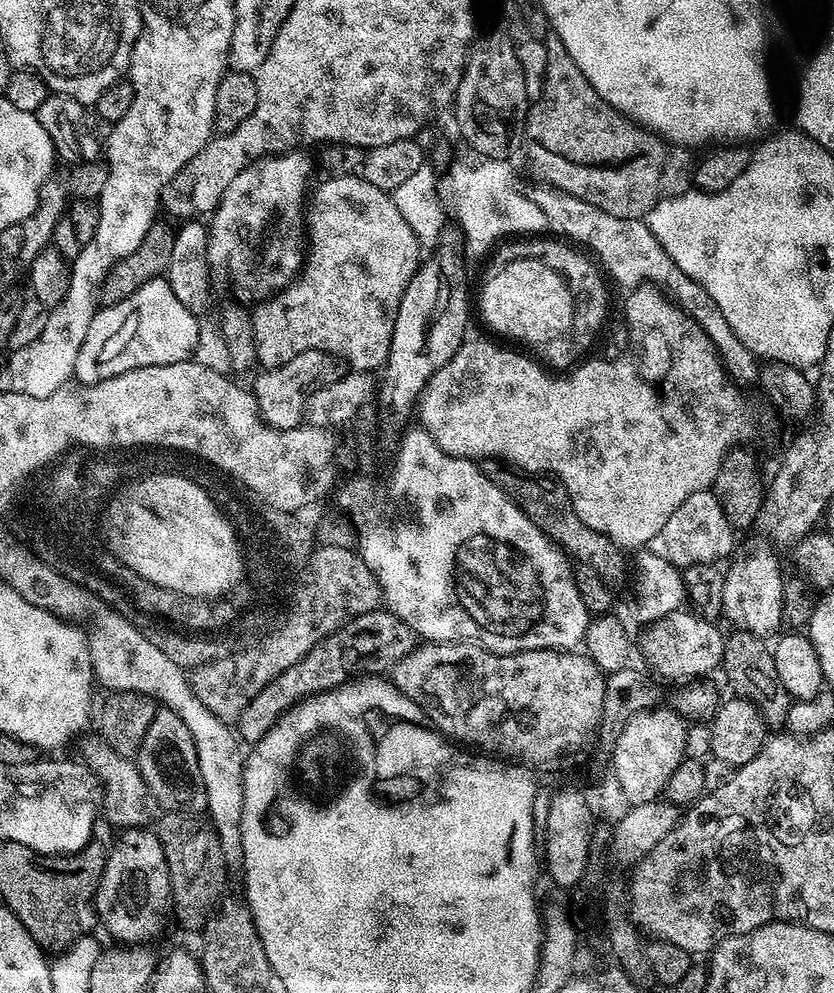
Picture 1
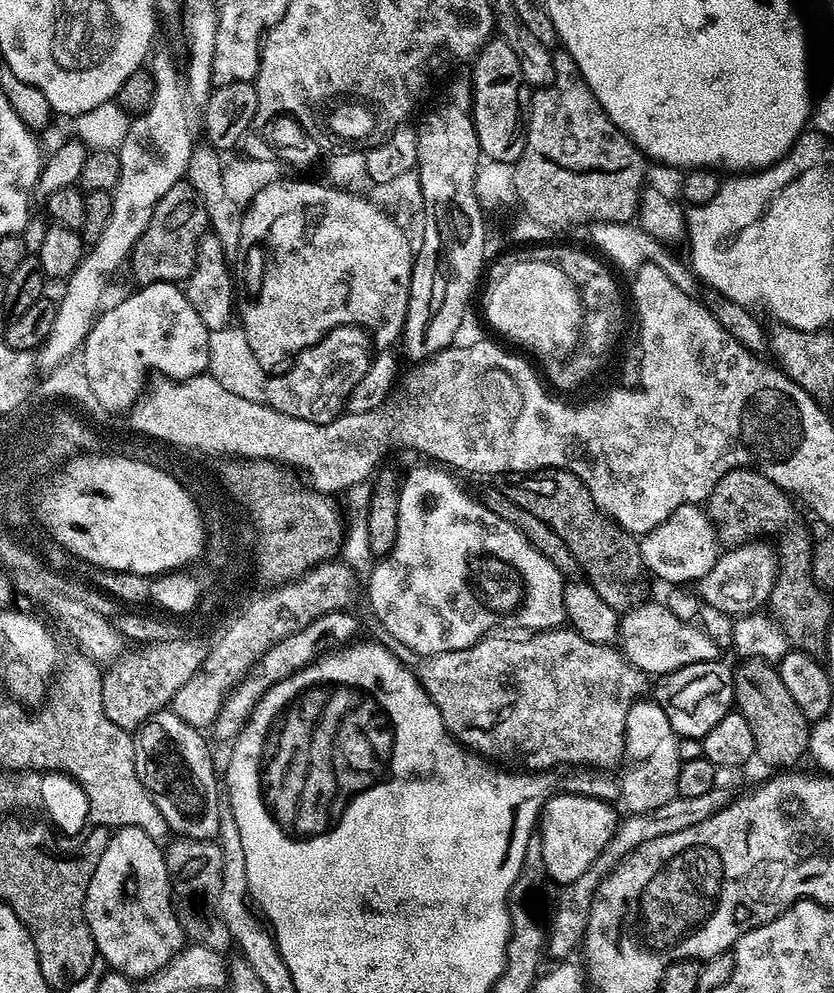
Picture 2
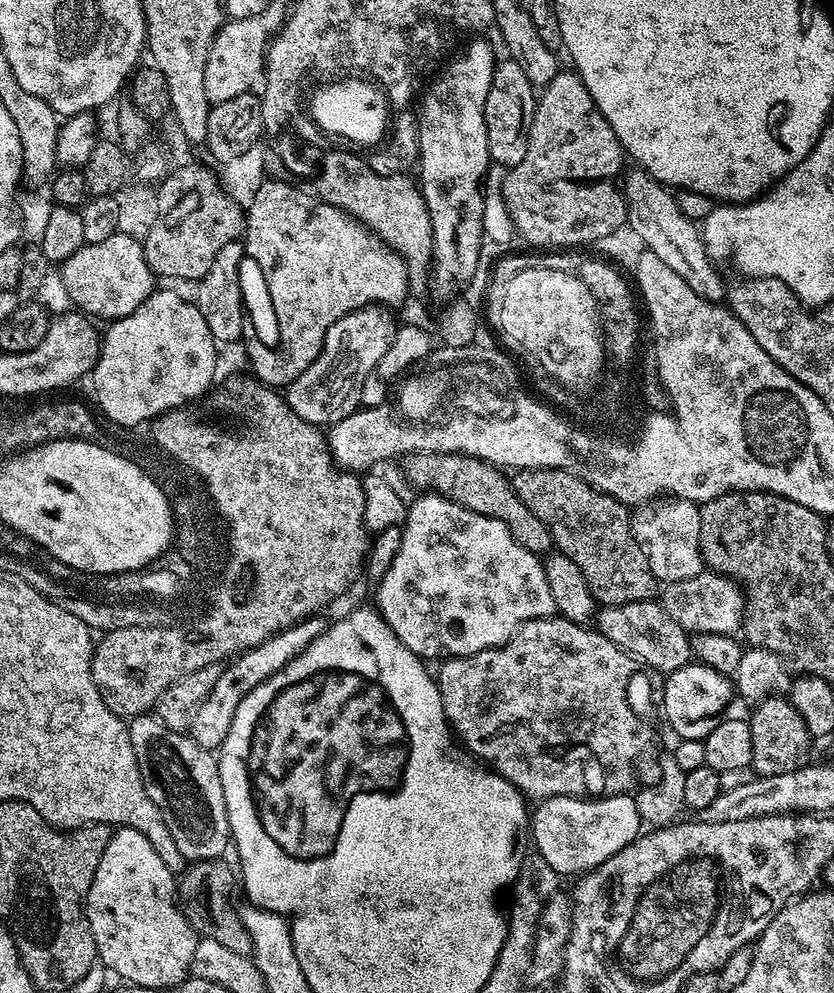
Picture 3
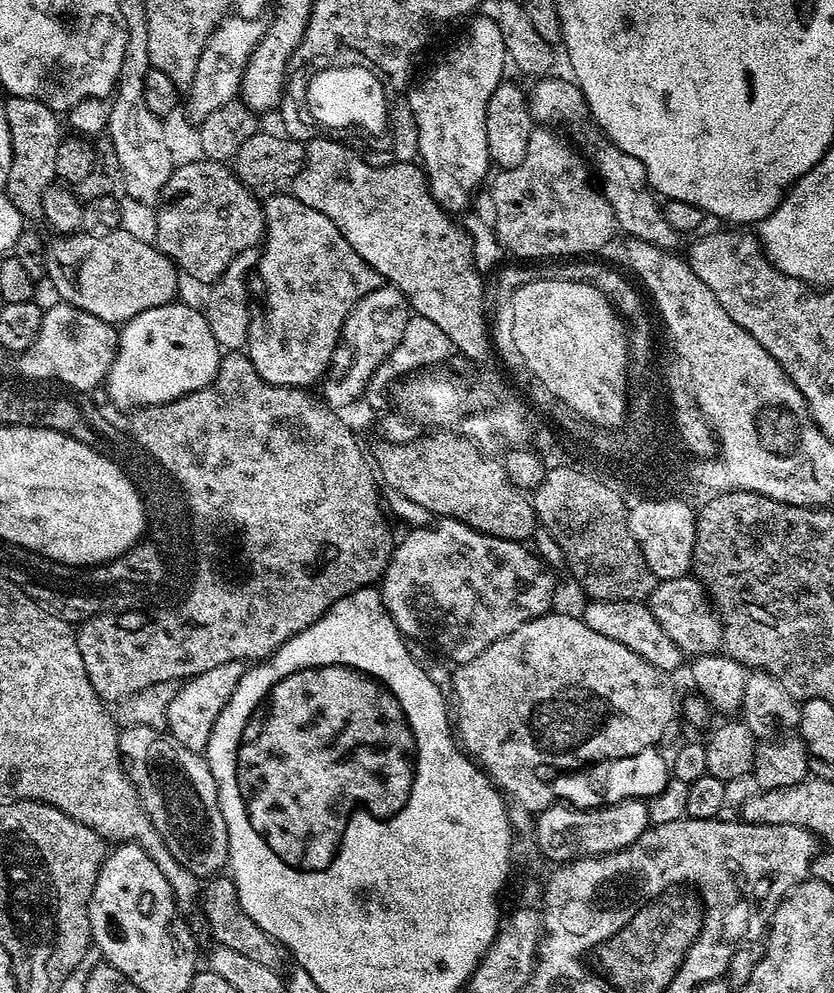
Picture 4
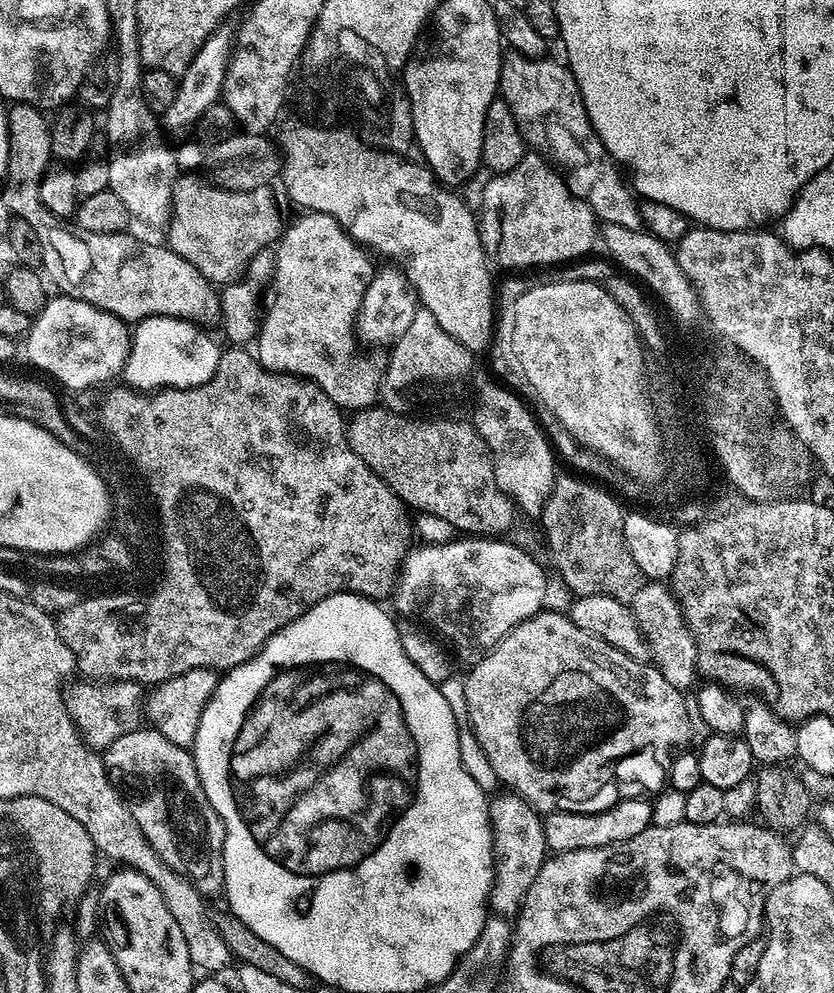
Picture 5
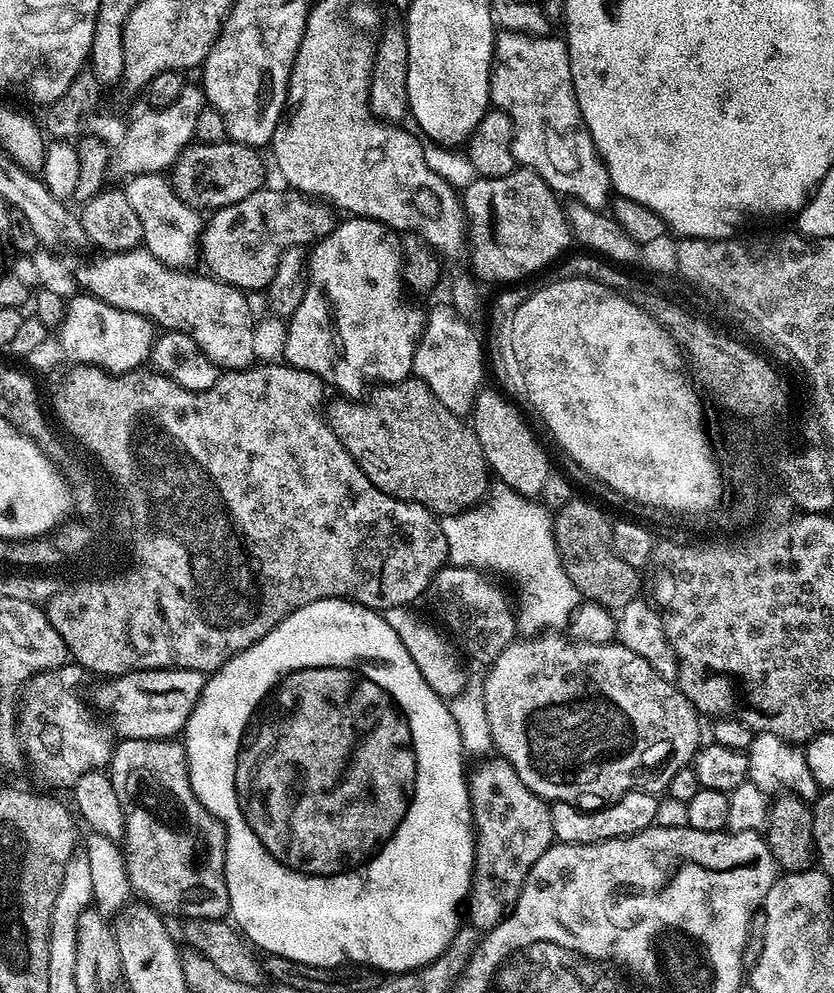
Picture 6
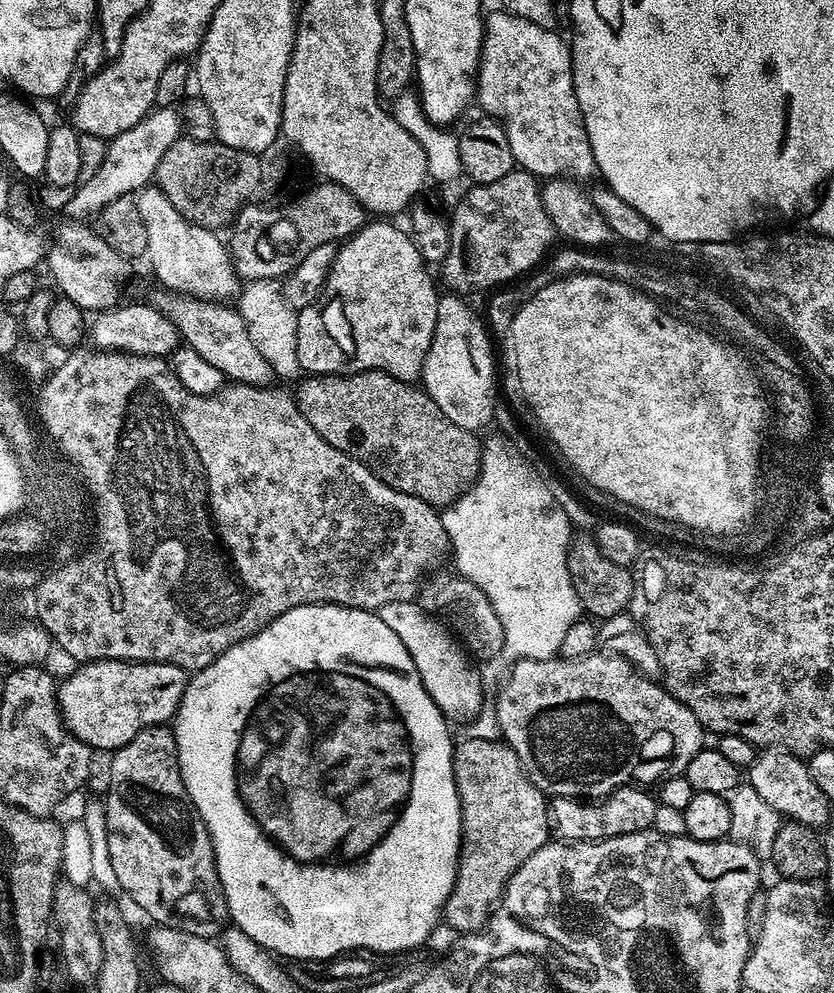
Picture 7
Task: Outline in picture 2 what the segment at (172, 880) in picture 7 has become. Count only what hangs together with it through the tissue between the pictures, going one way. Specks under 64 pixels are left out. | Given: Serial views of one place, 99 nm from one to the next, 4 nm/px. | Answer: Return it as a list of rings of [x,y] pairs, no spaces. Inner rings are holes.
[[[170,710],[156,712],[147,720],[146,723],[141,724],[139,728],[135,729],[134,739],[136,741],[136,769],[140,775],[140,780],[144,784],[144,789],[152,796],[154,806],[158,806],[158,810],[162,810],[162,818],[166,818],[169,829],[177,837],[186,836],[194,838],[195,840],[216,840],[220,835],[220,813],[222,805],[220,805],[220,794],[222,798],[222,788],[216,785],[216,768],[212,765],[212,756],[208,753],[208,744],[203,740],[201,729],[190,726],[186,722],[182,722],[182,718],[178,718],[178,714],[174,714]]]

